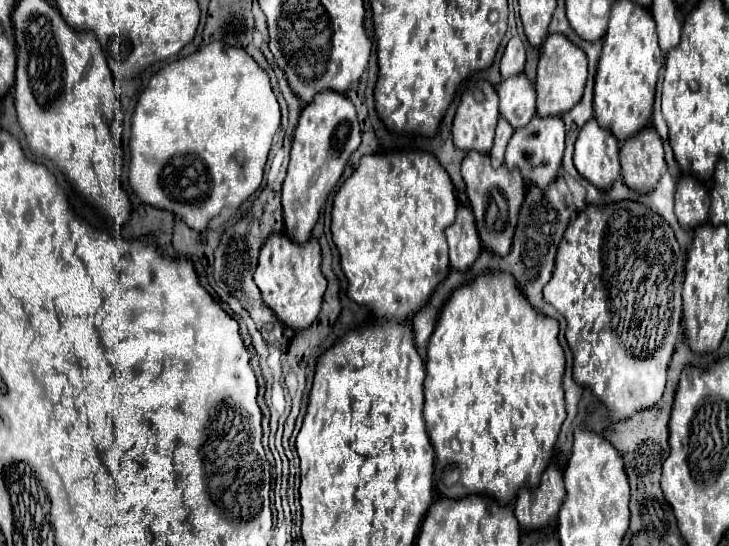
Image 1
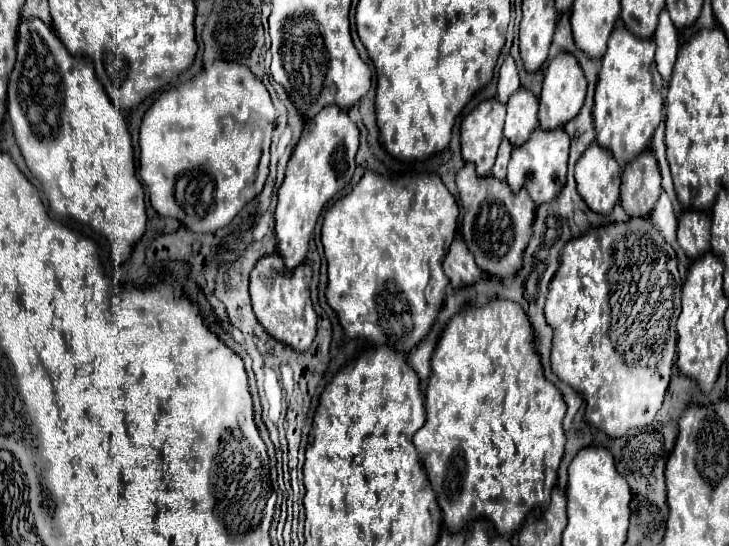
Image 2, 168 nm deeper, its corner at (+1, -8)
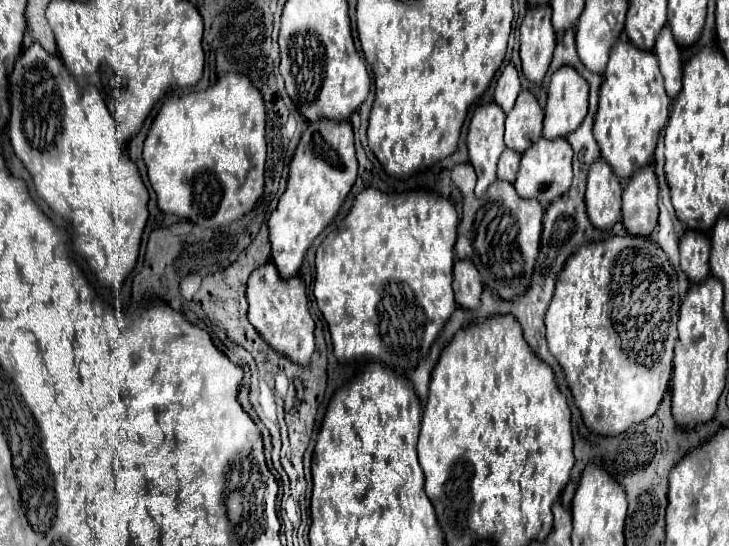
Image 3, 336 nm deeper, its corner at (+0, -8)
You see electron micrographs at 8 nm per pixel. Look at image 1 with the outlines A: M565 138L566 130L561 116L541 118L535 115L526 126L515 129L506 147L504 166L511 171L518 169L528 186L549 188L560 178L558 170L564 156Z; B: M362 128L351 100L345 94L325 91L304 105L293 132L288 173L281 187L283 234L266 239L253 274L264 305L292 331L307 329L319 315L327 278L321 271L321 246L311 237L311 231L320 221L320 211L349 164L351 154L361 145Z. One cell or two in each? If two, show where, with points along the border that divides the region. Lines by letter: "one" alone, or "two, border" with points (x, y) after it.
A: one
B: two, border (283, 233), (295, 243), (303, 243), (310, 236)

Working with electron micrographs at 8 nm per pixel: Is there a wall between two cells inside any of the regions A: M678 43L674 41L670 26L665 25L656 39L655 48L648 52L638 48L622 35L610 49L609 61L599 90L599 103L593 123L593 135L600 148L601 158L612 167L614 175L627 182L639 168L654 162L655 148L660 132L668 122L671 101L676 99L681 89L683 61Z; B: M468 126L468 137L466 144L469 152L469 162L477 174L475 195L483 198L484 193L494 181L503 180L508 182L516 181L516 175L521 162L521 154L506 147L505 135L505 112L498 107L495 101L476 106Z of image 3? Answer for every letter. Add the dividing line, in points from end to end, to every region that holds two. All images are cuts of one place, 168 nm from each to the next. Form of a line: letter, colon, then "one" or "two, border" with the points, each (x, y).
A: two, border (653, 51), (662, 75), (664, 91), (671, 100)
B: two, border (506, 147), (496, 164), (497, 178)

